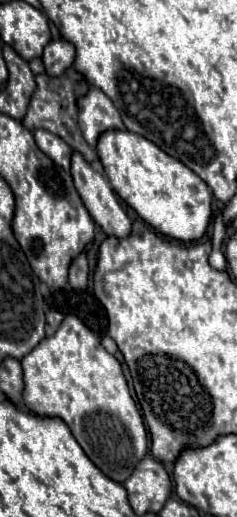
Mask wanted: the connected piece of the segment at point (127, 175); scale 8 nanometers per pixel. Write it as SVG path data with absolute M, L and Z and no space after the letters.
M107 131L107 135L101 135L97 155L115 193L155 231L183 243L197 241L207 233L213 215L213 193L209 185L181 161L131 131Z

